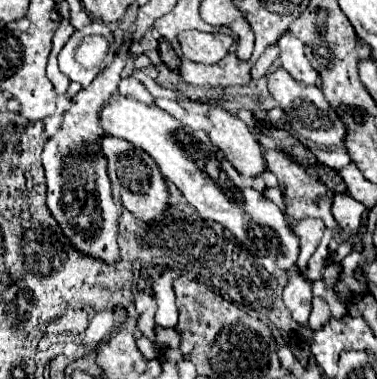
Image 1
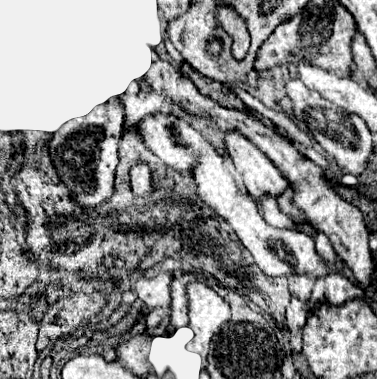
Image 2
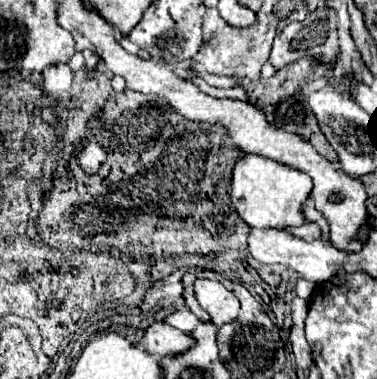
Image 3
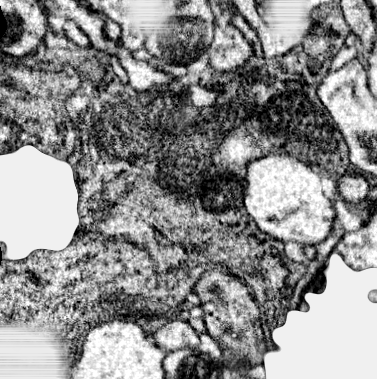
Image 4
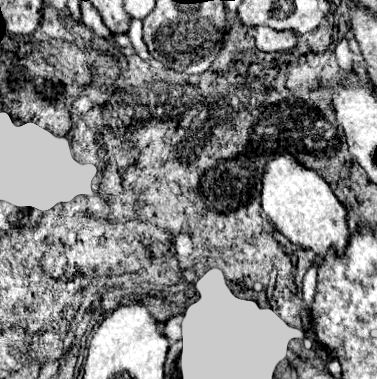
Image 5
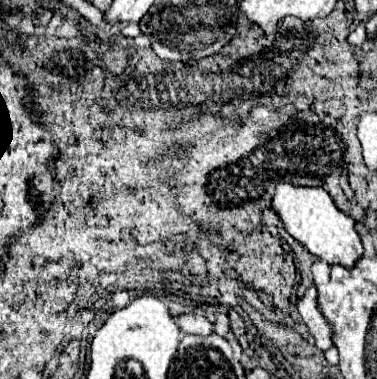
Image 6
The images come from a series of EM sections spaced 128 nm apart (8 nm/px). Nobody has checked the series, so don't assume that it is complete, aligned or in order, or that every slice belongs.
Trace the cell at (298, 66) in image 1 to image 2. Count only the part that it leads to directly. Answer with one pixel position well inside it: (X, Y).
(344, 91)

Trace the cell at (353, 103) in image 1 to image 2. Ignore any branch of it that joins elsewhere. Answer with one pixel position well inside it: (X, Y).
(322, 34)

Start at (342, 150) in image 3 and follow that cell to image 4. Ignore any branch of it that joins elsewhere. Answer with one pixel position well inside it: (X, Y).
(367, 129)

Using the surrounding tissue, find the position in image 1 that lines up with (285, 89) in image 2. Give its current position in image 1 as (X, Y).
(288, 89)

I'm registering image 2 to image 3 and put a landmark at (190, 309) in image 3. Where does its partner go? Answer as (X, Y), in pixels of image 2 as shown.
(187, 312)

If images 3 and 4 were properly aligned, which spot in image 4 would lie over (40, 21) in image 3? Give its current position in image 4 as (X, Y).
(39, 20)

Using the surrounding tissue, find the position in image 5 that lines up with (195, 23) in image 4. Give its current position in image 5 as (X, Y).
(196, 32)

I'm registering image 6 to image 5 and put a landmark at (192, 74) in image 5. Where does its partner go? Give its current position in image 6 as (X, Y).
(191, 71)

